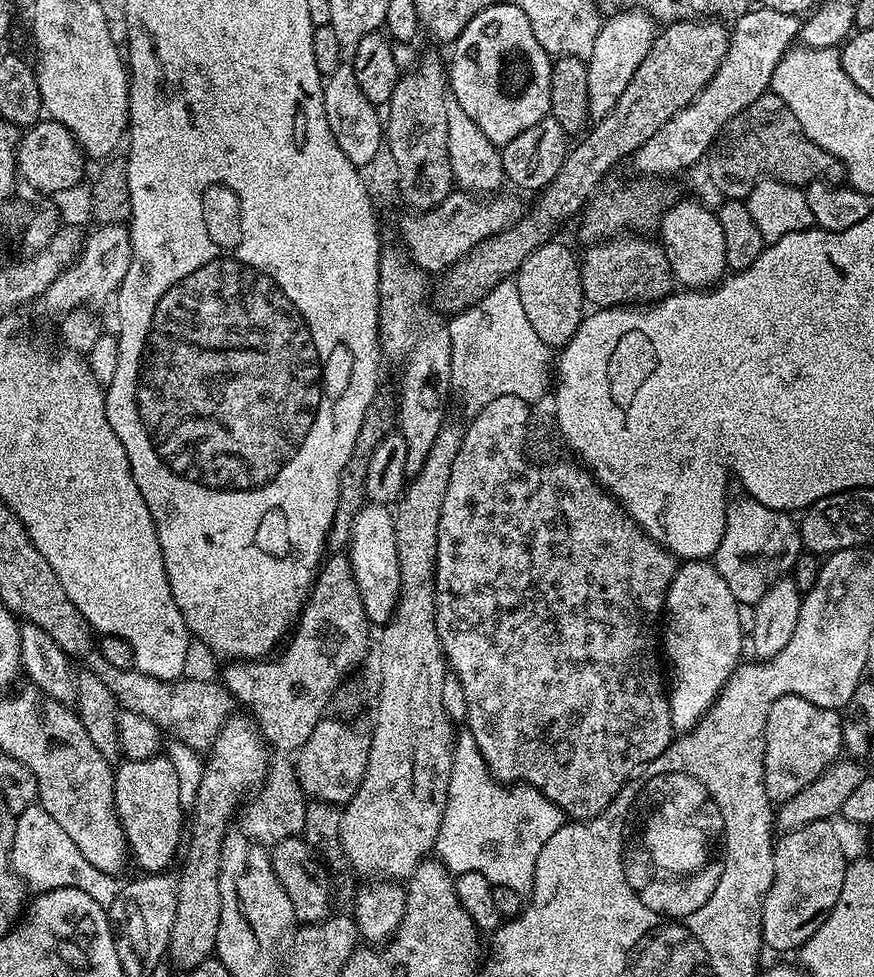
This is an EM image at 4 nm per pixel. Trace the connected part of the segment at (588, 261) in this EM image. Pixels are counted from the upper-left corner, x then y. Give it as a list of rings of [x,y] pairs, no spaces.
[[[617,234],[589,243],[579,257],[580,277],[585,301],[596,308],[652,304],[674,291],[670,262],[666,262],[663,244],[647,240],[644,234]]]

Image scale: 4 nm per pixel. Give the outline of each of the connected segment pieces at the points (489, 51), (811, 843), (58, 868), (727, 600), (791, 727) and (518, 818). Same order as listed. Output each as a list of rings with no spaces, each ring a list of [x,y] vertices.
[[[497,2],[479,12],[460,31],[451,48],[450,92],[457,96],[462,110],[466,110],[466,114],[474,120],[490,142],[503,146],[510,142],[510,138],[518,138],[522,130],[530,130],[534,122],[549,115],[552,60],[546,49],[538,46],[538,38],[534,38],[534,30],[530,30],[530,21],[516,3]]]
[[[832,820],[810,822],[793,832],[783,833],[775,841],[774,882],[762,906],[763,943],[776,952],[795,953],[826,922],[848,869],[849,857],[844,857],[844,844]]]
[[[39,806],[30,807],[16,816],[16,829],[12,843],[12,870],[29,889],[36,888],[32,890],[37,893],[49,892],[55,888],[77,888],[90,894],[90,898],[94,898],[94,902],[98,902],[105,910],[110,908],[122,887],[121,881],[116,876],[106,874],[102,870],[98,870],[98,866],[91,864],[83,856],[82,850],[78,850],[78,846],[74,846],[70,834],[66,834],[66,830],[62,830],[62,826],[58,826],[58,822],[54,822],[54,818],[50,818],[48,811]]]
[[[708,560],[683,561],[670,582],[662,613],[662,652],[667,663],[668,660],[672,663],[672,676],[670,672],[670,687],[667,693],[673,733],[689,732],[703,718],[708,707],[716,701],[730,674],[734,674],[736,667],[742,663],[744,635],[745,633],[739,630],[738,604],[734,594],[730,594],[730,586],[726,586],[722,574],[718,574],[715,563]]]
[[[783,696],[770,706],[764,731],[764,785],[769,800],[794,798],[835,764],[844,747],[844,721],[835,708],[814,706],[801,696]]]
[[[467,730],[461,732],[460,741],[457,744],[455,741],[454,751],[451,753],[452,769],[446,772],[449,794],[446,798],[446,810],[442,814],[442,826],[438,830],[435,855],[453,874],[478,872],[492,885],[510,886],[510,890],[527,894],[532,891],[534,866],[538,866],[538,854],[542,854],[542,846],[546,846],[546,841],[554,835],[554,830],[566,823],[564,811],[550,802],[546,794],[542,794],[537,788],[531,788],[529,784],[507,784],[497,780],[482,758],[472,733]]]

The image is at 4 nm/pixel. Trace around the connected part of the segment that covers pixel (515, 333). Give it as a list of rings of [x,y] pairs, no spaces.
[[[515,279],[498,282],[469,308],[448,320],[452,387],[460,395],[468,414],[480,412],[494,398],[514,394],[529,402],[540,400],[550,388],[550,365],[554,356],[546,342],[538,338],[526,318]]]

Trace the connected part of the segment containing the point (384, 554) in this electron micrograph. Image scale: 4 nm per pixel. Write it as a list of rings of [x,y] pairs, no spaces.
[[[365,503],[352,523],[352,538],[346,549],[352,562],[354,578],[362,594],[368,623],[383,626],[392,617],[400,593],[400,571],[398,570],[398,542],[396,541],[396,517],[391,507],[383,504]]]

